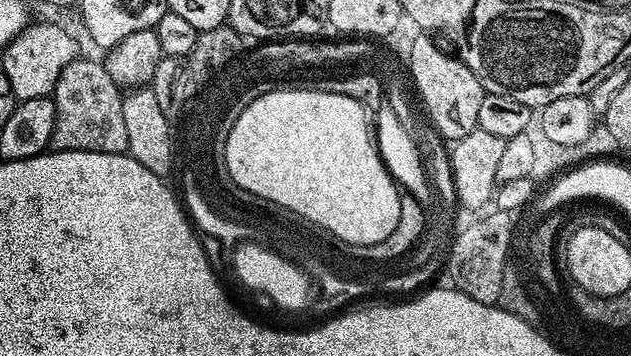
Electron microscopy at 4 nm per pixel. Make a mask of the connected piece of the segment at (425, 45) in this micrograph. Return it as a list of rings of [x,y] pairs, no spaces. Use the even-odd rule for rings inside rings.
[[[421,33],[410,45],[407,75],[411,83],[417,86],[417,91],[425,102],[425,111],[429,114],[428,122],[443,140],[456,141],[467,137],[467,133],[478,130],[479,104],[487,92],[481,86],[479,77],[471,73],[464,61],[458,56],[456,59],[455,56],[440,51],[428,38],[432,39],[428,34]]]

